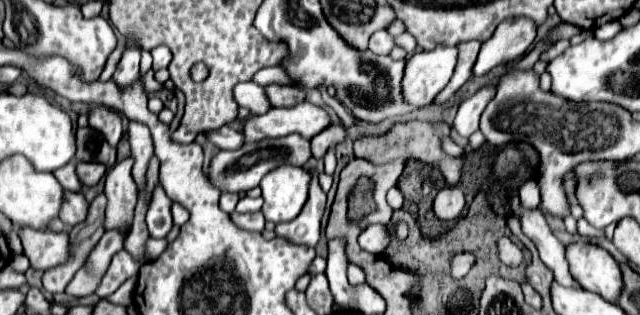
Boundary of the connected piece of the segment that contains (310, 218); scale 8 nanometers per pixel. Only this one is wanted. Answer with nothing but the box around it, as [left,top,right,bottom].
[276,172,326,248]

